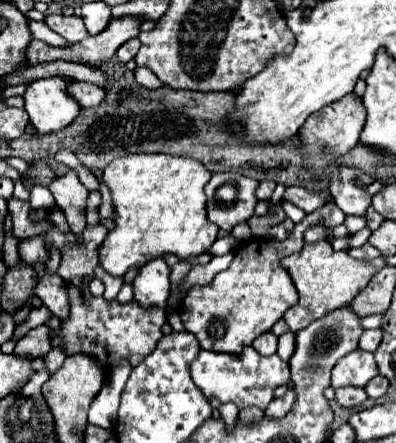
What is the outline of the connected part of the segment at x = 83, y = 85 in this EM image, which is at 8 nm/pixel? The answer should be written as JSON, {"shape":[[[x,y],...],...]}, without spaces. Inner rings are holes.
{"shape":[[[72,82],[72,84],[68,84],[68,92],[80,102],[82,108],[96,108],[106,98],[104,88],[100,88],[96,84],[88,84],[88,82]]]}

